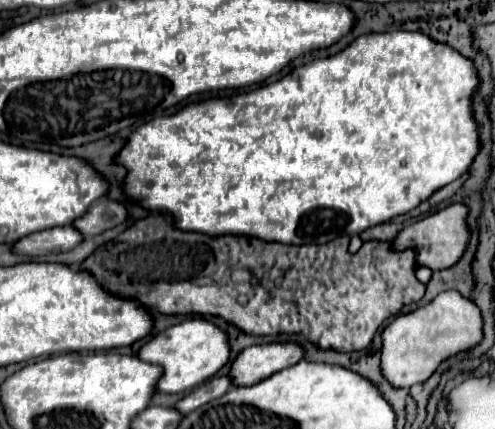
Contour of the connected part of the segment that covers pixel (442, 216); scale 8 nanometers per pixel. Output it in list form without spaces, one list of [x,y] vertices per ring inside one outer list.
[[[452,204],[408,228],[404,228],[394,238],[396,250],[416,248],[416,260],[420,266],[428,266],[432,270],[446,270],[454,266],[466,252],[466,246],[470,242],[470,228],[468,228],[468,206],[464,204]]]

